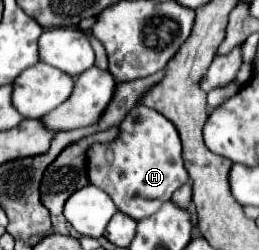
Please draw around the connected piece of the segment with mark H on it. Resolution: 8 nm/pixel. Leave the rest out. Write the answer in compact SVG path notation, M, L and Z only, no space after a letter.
M135 105L117 125L119 135L111 143L93 143L85 151L87 177L91 185L103 189L117 209L133 219L153 215L161 203L189 181L181 159L181 139L175 125L159 111Z

